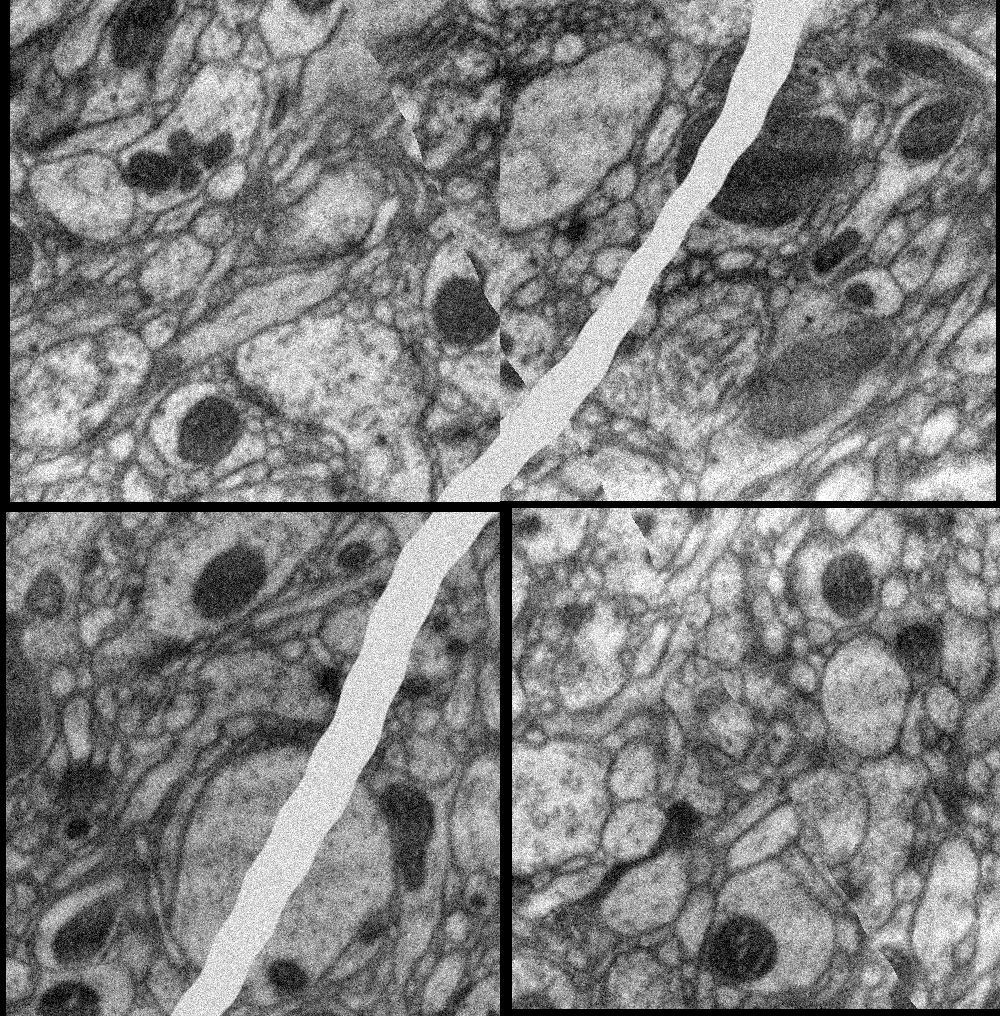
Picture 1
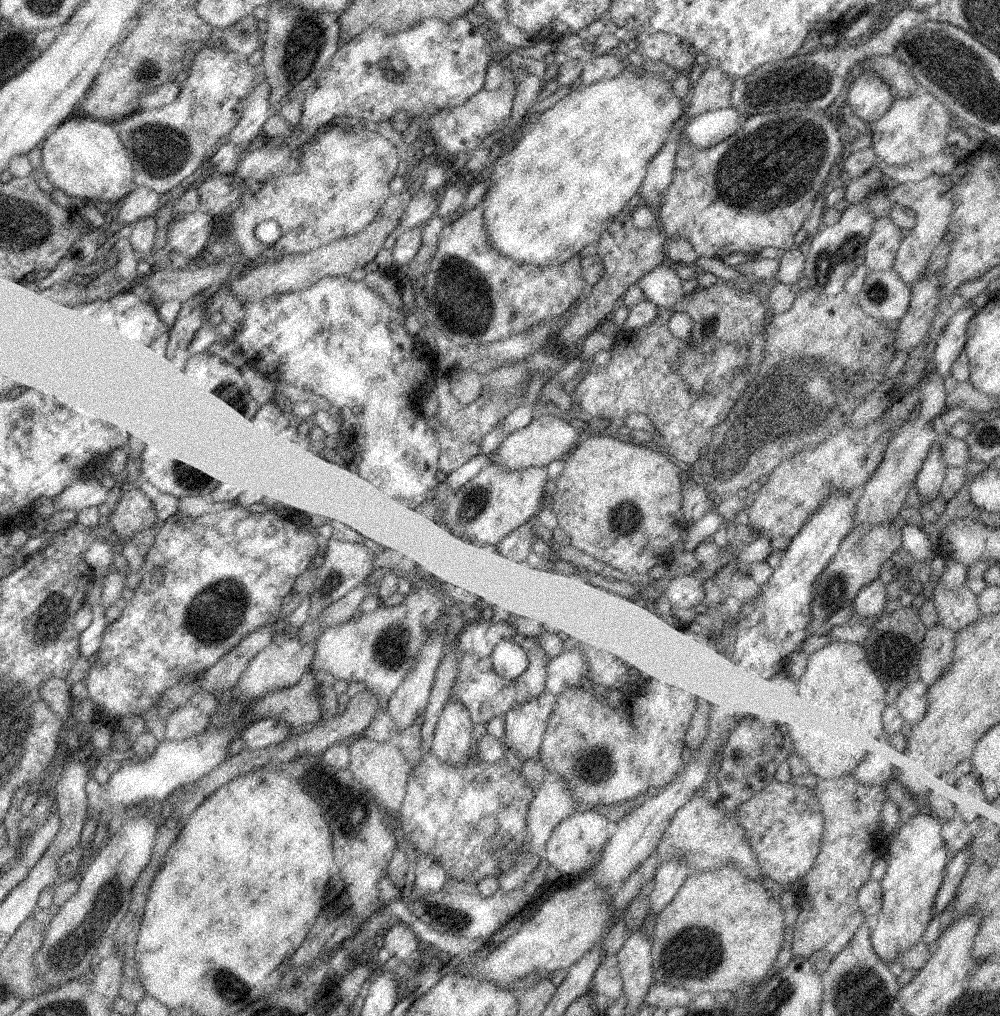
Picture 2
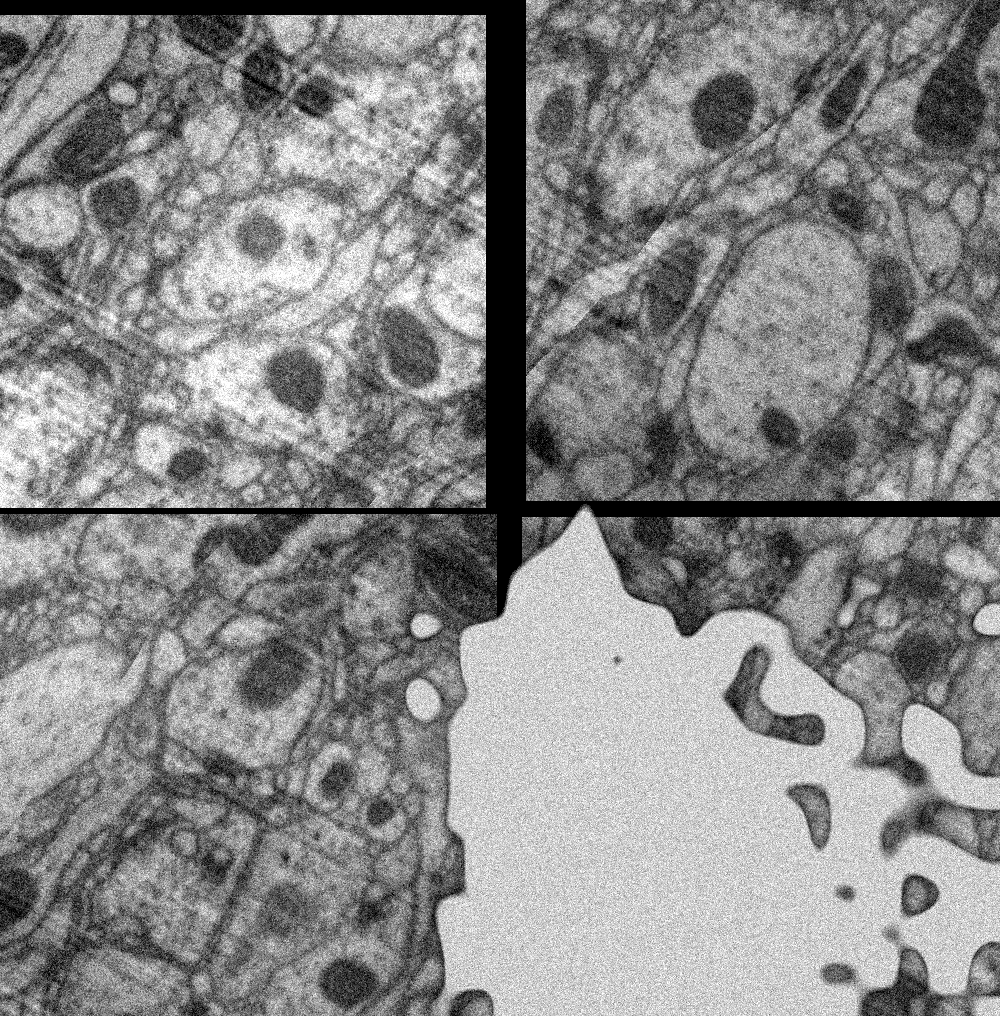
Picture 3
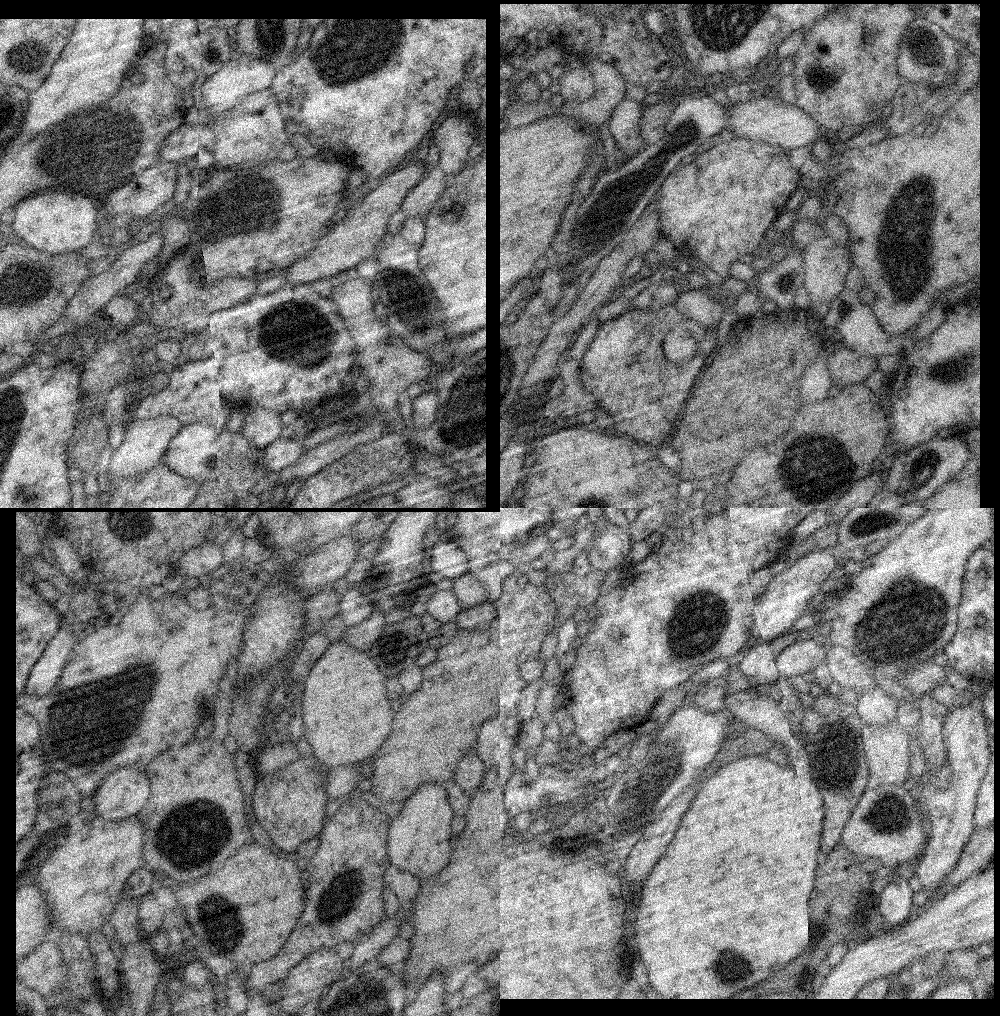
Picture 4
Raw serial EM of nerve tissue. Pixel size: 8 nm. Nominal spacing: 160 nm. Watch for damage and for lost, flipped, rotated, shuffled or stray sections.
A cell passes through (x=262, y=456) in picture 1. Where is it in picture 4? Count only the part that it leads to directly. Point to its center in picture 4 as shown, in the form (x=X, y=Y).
(x=264, y=427)

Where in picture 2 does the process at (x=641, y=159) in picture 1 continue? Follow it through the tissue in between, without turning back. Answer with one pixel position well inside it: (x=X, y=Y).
(x=711, y=128)

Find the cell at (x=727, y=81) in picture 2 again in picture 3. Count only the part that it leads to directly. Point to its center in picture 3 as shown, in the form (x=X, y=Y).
(x=199, y=625)

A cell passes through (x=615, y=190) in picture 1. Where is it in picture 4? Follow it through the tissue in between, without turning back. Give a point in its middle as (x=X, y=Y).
(x=625, y=123)

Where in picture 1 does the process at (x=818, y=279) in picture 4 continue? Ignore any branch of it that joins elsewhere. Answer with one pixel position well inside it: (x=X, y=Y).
(x=893, y=238)

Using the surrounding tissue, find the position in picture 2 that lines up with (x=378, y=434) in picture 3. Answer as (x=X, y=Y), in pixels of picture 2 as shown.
(x=418, y=380)

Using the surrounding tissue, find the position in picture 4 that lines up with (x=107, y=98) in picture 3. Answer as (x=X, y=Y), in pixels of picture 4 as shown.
(x=123, y=105)

